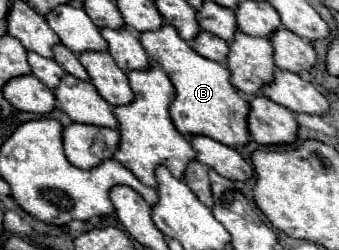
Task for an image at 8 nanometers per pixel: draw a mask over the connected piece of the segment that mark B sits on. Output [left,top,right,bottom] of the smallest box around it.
[140,24,248,146]

